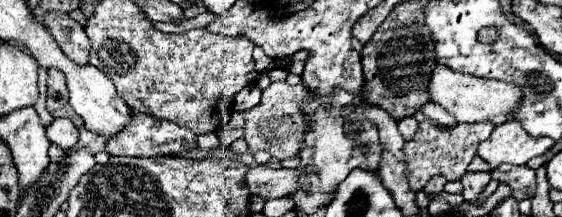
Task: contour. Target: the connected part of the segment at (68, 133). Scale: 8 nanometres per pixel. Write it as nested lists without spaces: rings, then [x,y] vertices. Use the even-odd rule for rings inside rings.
[[[57,118],[53,120],[53,124],[47,128],[47,136],[51,142],[55,142],[59,148],[67,150],[67,148],[73,148],[79,140],[79,132],[77,128],[73,126],[71,120],[67,118]]]

